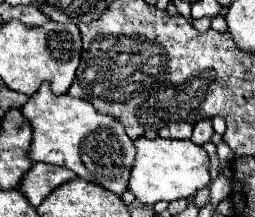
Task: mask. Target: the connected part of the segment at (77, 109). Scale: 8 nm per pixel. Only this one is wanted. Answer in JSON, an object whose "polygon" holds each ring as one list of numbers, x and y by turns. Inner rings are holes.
{"polygon":[[43,84,35,96,21,108,25,120,29,120,33,138,29,146,29,158,33,162,55,164,73,170,77,176,95,182,115,194,127,190,131,164,135,160,133,140,123,132,119,120,103,116,91,108,85,100,69,94,55,96,49,84]]}

